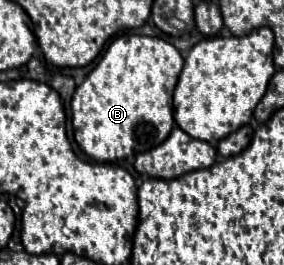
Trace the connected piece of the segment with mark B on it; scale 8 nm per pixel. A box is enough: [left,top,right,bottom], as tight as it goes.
[71,35,183,161]

